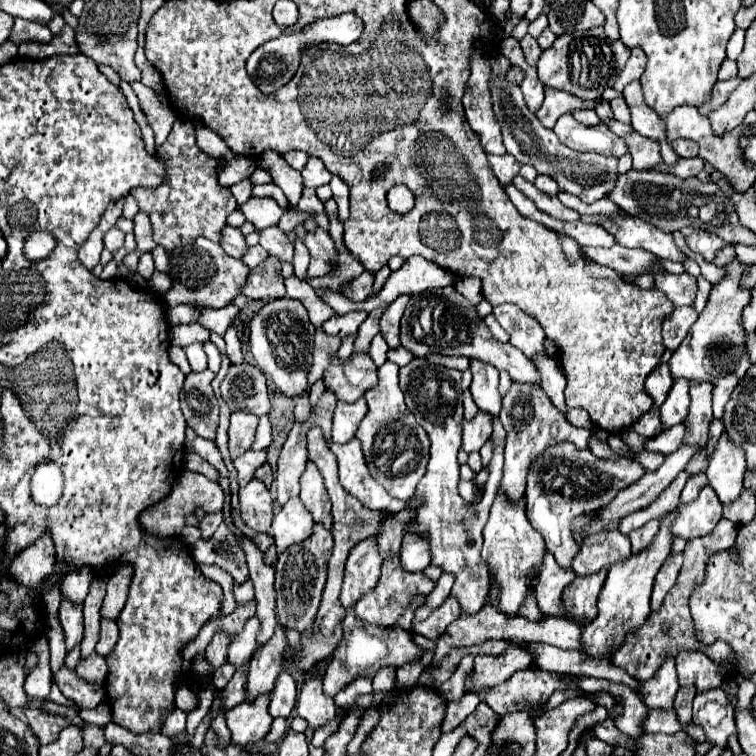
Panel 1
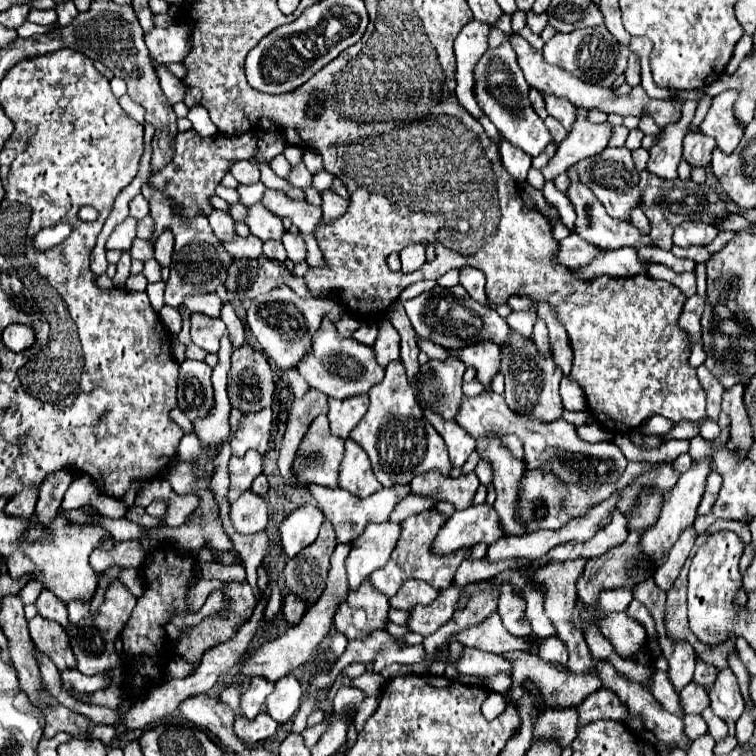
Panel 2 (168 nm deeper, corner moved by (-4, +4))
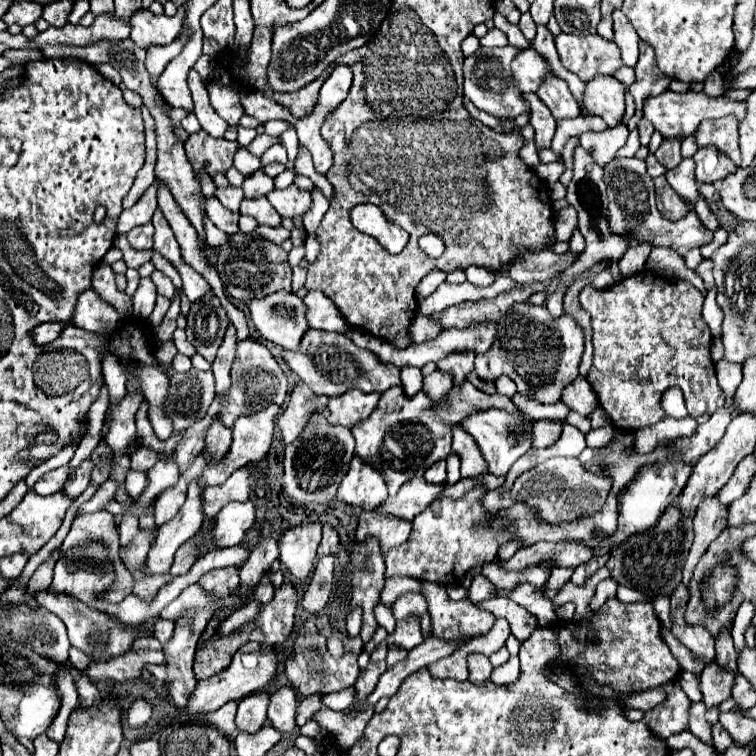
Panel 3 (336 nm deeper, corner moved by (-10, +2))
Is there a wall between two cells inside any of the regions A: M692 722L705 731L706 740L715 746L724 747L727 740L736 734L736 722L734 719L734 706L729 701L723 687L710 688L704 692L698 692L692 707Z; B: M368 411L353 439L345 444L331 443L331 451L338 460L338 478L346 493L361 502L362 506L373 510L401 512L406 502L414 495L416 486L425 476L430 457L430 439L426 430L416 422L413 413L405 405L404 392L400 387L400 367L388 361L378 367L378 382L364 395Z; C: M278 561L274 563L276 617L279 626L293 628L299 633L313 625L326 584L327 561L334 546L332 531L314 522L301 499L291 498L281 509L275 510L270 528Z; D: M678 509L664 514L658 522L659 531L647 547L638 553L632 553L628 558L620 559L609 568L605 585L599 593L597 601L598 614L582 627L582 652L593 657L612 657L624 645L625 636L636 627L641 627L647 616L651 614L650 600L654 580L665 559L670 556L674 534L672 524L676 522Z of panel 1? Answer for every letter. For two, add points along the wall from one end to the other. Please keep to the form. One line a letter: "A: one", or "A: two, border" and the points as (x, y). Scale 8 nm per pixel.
A: one
B: two, border (353, 437), (360, 443), (366, 467), (372, 478), (387, 492), (405, 503)
C: two, border (315, 523), (311, 528), (311, 533), (303, 541), (291, 544), (278, 553)
D: one

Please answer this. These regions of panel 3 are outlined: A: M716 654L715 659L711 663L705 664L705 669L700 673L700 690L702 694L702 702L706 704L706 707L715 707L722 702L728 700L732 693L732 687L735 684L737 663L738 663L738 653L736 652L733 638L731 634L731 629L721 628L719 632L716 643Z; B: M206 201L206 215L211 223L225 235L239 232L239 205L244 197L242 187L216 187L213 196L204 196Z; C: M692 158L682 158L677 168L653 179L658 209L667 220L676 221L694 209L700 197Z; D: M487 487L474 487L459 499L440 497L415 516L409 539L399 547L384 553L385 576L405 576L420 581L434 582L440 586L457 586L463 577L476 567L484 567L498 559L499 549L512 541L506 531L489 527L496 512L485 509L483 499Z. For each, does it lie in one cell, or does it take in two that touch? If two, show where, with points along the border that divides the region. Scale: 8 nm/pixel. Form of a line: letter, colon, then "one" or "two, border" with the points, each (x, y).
A: two, border (714, 660), (725, 670), (735, 671)
B: two, border (214, 195), (229, 210), (238, 213)
C: two, border (666, 175), (669, 186), (691, 209)
D: one

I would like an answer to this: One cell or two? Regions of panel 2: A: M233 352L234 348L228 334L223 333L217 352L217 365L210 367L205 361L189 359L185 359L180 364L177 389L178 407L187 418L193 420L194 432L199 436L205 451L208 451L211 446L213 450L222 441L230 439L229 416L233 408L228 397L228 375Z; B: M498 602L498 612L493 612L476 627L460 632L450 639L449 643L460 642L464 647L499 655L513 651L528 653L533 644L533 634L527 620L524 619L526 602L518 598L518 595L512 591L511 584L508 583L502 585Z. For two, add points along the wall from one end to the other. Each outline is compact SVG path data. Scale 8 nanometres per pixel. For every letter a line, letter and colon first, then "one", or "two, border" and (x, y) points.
A: two, border (212, 367), (210, 382), (213, 388), (213, 405), (203, 417), (193, 420)
B: two, border (498, 612), (504, 627), (514, 636), (532, 636)

